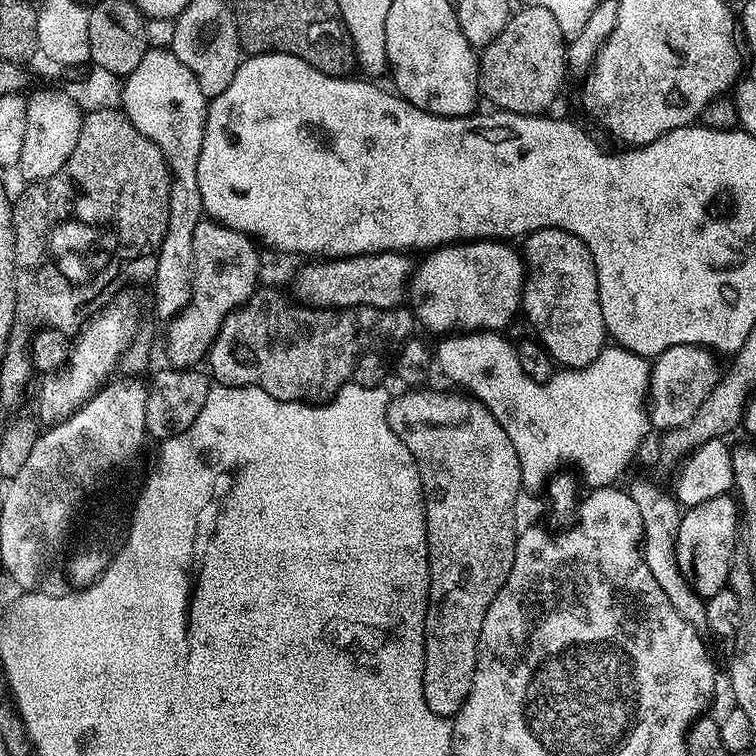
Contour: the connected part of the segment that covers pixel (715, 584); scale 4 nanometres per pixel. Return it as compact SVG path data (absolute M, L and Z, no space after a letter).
M727 494L710 499L710 501L701 504L701 506L693 507L691 511L685 511L681 515L677 541L679 545L684 546L684 544L693 542L693 526L698 528L696 532L698 537L702 538L705 534L707 536L707 539L700 539L698 544L692 548L692 570L695 577L692 576L690 580L696 593L706 600L716 594L718 590L724 588L728 582L731 562L735 555L733 553L734 548L736 544L738 546L735 536L738 530L738 520L735 515L734 517L731 515L733 508L735 511L736 506L733 497Z

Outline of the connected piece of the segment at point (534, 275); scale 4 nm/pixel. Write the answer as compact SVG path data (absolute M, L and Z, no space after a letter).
M556 228L529 232L522 244L526 269L522 316L532 323L537 332L533 333L557 365L585 368L606 346L597 271L590 250L574 234Z

